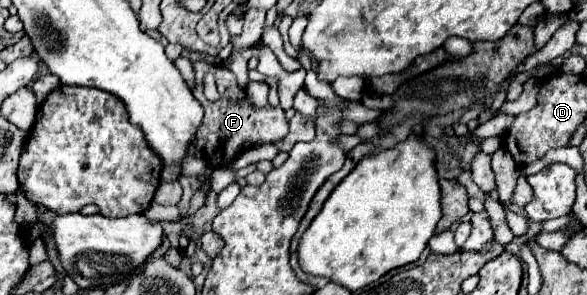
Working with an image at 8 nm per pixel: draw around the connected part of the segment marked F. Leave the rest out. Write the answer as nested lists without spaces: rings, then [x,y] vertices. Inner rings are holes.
[[[197,62],[197,64],[193,64],[193,68],[197,72],[195,98],[205,108],[205,118],[197,130],[197,138],[205,138],[205,154],[207,154],[207,160],[211,166],[221,166],[225,162],[231,162],[245,148],[247,140],[251,140],[253,146],[259,146],[259,144],[269,144],[269,142],[281,140],[289,132],[289,124],[287,124],[287,118],[285,118],[285,112],[281,106],[277,106],[277,108],[265,106],[263,110],[251,110],[251,102],[245,96],[245,92],[237,86],[237,80],[231,70],[221,68],[221,66],[209,66],[207,62]],[[205,72],[211,72],[215,76],[217,90],[223,98],[219,98],[215,102],[209,102],[203,98],[203,74]]]

